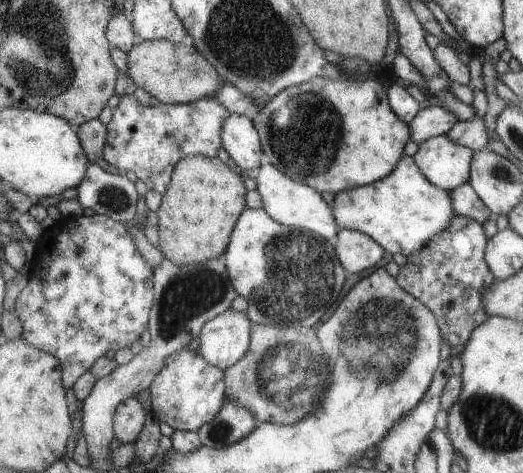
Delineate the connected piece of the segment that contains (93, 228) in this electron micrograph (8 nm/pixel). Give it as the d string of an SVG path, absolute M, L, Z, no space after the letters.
M144 196L138 197L136 213L131 223L120 223L102 214L83 215L75 223L67 223L61 233L46 232L36 244L36 259L30 264L29 283L19 297L16 311L19 313L24 333L22 337L37 349L55 355L64 367L65 388L74 390L77 381L91 370L95 361L109 351L130 348L133 335L141 335L143 323L147 323L147 311L151 307L151 269L133 247L133 232L142 235L149 209Z

